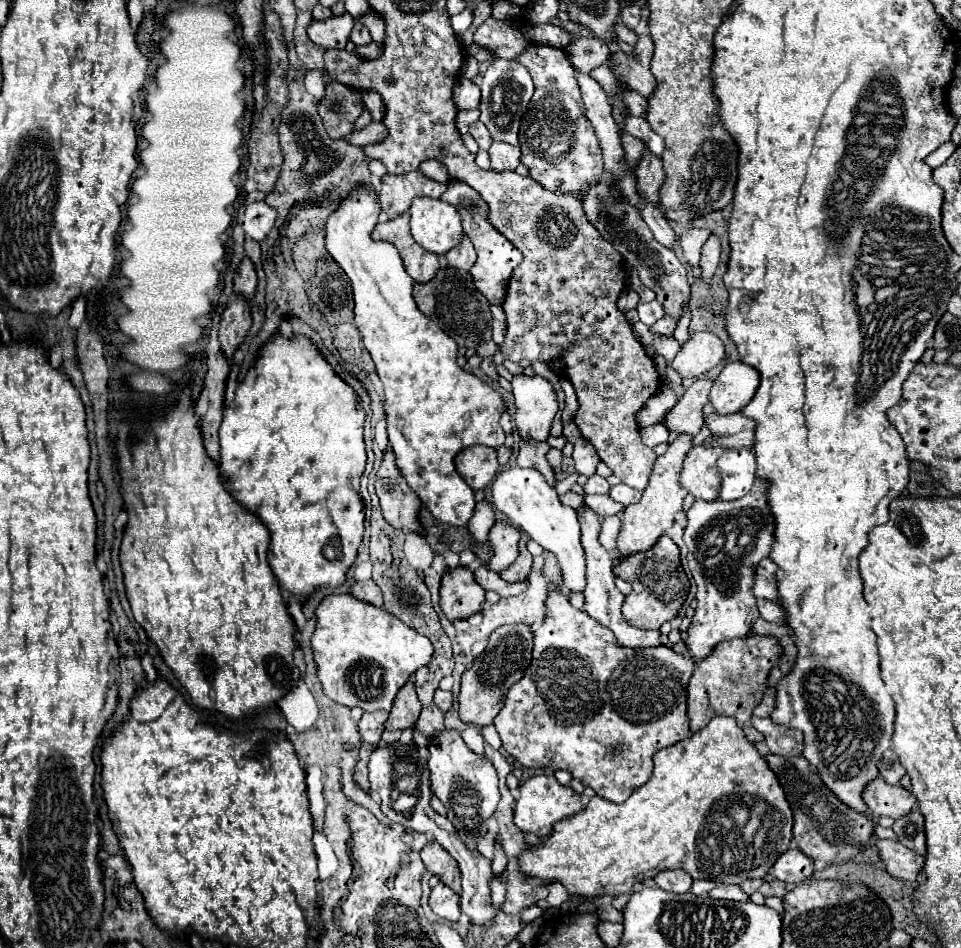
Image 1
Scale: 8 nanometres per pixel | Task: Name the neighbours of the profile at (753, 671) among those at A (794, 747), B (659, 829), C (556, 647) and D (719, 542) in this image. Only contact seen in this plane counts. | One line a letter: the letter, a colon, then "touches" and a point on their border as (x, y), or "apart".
A: touches (757, 730)
B: touches (737, 725)
C: touches (686, 698)
D: touches (719, 642)

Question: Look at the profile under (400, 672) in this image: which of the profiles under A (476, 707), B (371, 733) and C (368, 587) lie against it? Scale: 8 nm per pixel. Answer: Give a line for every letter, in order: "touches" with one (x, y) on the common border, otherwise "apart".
A: apart
B: touches (376, 711)
C: touches (364, 600)

